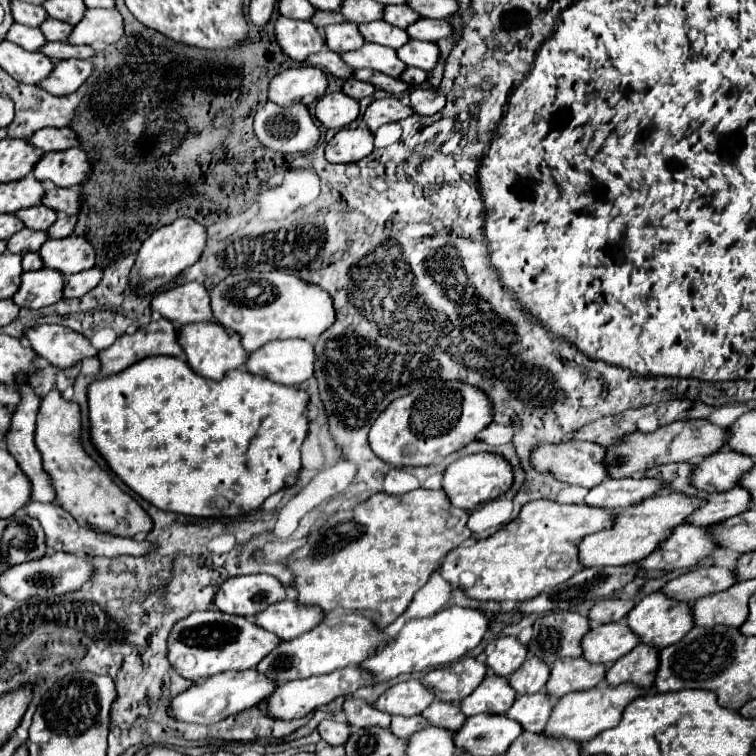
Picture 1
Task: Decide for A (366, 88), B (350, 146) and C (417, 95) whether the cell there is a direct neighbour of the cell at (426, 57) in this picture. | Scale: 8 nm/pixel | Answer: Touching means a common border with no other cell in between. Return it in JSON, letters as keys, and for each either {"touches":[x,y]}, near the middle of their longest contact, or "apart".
{"A":"apart","B":"apart","C":"apart"}

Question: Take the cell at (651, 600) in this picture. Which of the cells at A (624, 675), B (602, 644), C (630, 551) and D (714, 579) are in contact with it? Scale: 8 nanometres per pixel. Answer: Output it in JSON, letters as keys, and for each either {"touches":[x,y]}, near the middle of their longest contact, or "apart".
{"A":{"touches":[650,645]},"B":{"touches":[633,631]},"C":"apart","D":{"touches":[675,598]}}

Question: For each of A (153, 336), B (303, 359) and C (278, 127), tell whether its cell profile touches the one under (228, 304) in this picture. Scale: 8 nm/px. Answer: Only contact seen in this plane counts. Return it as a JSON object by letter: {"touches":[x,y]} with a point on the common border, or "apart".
{"A":"apart","B":{"touches":[281,339]},"C":"apart"}

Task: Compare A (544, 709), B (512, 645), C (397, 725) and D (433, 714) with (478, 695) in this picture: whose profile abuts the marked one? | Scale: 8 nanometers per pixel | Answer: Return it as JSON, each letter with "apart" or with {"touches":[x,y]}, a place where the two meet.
{"A":{"touches":[511,705]},"B":{"touches":[497,674]},"C":"apart","D":{"touches":[462,711]}}

